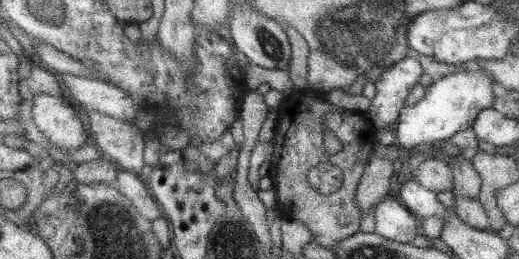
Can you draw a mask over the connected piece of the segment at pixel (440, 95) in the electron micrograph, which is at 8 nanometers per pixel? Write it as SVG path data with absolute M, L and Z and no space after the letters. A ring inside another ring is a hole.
M465 64L463 70L445 75L429 85L429 90L424 93L424 96L412 105L403 105L399 109L399 115L397 115L397 125L395 125L395 134L397 134L397 141L403 150L411 149L411 147L418 146L419 144L445 141L449 140L455 133L464 131L471 128L471 123L475 121L477 114L482 109L489 109L493 105L493 101L499 94L497 83L493 83L493 80L489 78L489 74L479 68L479 66L471 64Z

